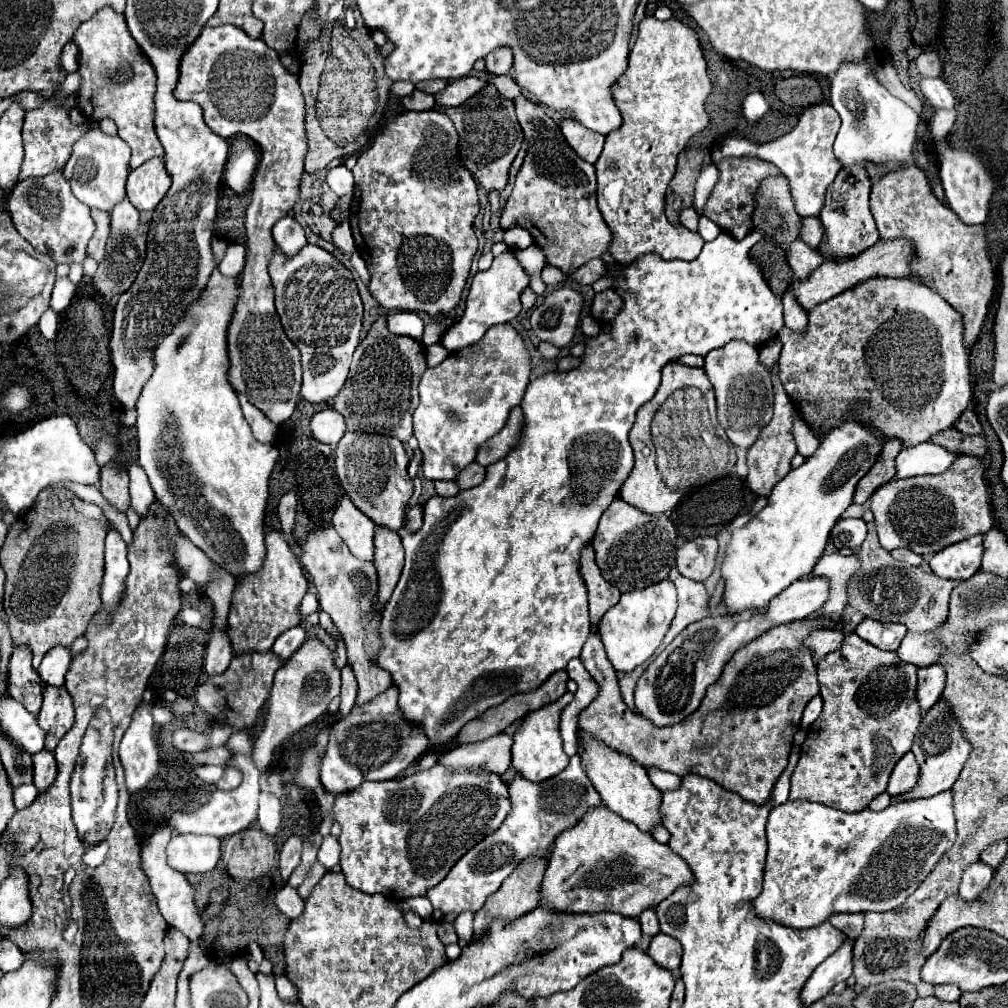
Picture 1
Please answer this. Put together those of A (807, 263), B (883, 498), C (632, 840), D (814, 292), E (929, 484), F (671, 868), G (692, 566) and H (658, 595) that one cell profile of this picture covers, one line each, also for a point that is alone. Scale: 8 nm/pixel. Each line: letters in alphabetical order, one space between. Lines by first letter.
A
B E
C F
D
G
H

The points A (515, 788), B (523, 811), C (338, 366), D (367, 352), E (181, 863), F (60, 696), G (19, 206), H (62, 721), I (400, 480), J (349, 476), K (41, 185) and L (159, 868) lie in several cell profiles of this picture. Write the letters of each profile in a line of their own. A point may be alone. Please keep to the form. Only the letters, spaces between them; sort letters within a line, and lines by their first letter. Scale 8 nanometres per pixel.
A B
C
D
E
F H
G K
I J
L

